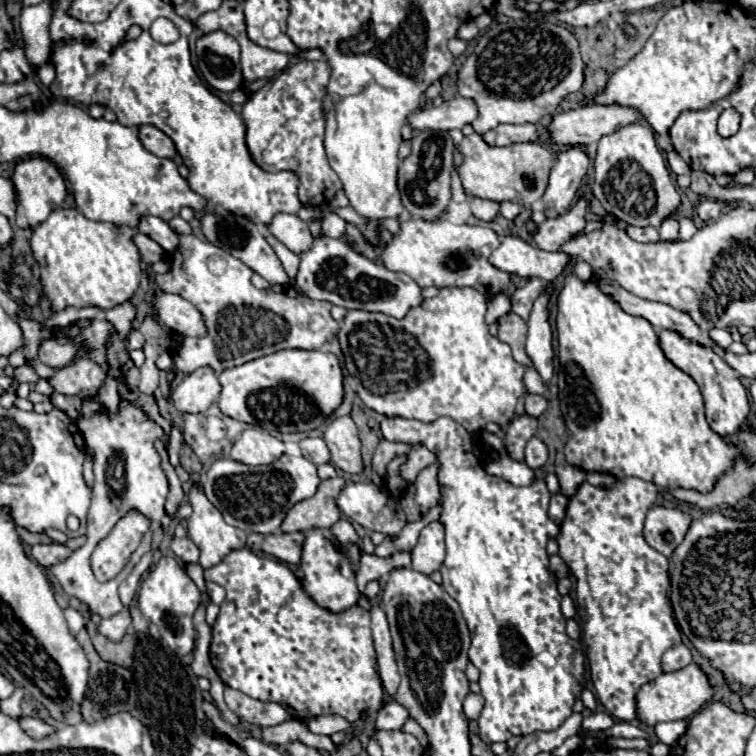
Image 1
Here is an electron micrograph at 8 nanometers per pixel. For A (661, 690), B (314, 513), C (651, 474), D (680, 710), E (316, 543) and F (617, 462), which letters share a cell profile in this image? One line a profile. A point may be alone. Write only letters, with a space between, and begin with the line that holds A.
A D
B
C F
E

